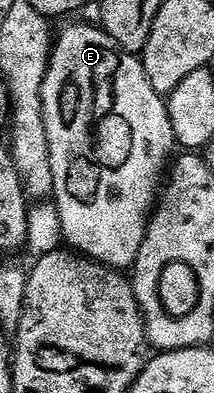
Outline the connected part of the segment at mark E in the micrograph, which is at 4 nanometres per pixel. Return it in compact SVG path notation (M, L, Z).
M72 24L61 34L59 31L53 41L40 96L52 169L50 194L56 197L54 205L62 220L64 242L85 258L127 271L136 263L143 246L148 220L176 146L167 101L154 92L143 61L137 55L126 53L94 24Z

